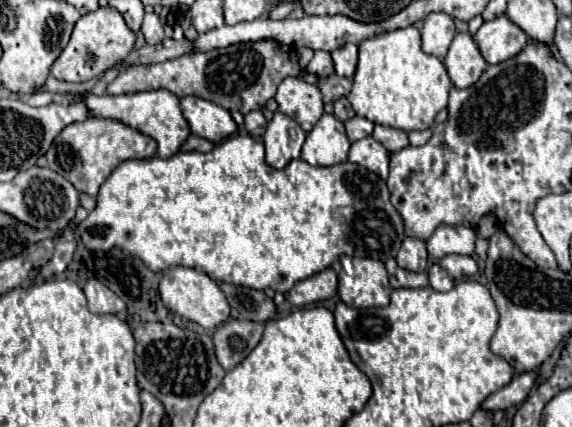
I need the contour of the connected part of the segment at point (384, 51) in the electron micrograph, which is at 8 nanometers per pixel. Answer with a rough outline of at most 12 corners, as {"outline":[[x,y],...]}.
{"outline":[[409,25],[359,45],[347,99],[409,133],[447,107],[451,79]]}

